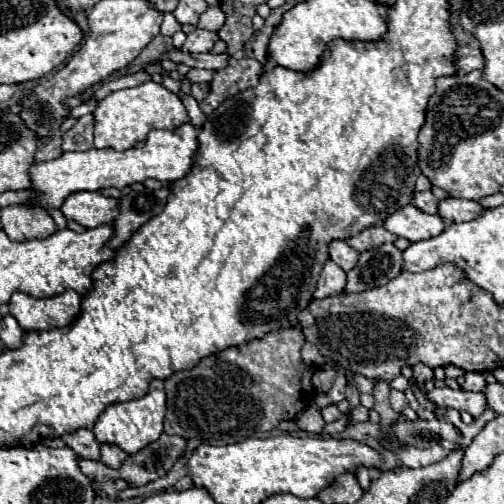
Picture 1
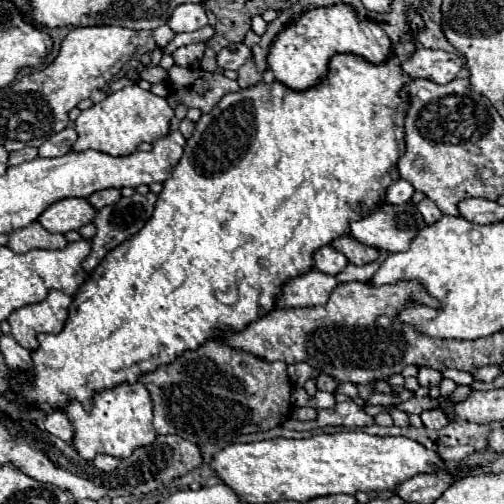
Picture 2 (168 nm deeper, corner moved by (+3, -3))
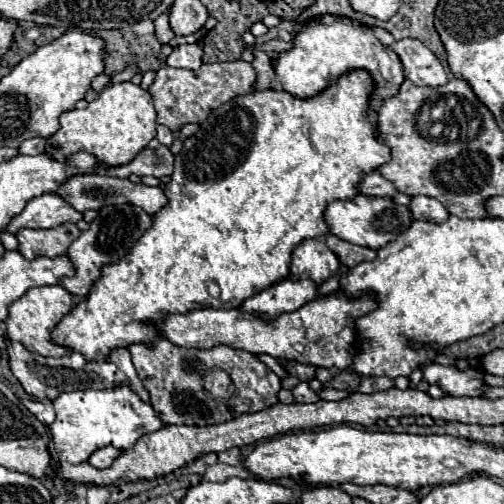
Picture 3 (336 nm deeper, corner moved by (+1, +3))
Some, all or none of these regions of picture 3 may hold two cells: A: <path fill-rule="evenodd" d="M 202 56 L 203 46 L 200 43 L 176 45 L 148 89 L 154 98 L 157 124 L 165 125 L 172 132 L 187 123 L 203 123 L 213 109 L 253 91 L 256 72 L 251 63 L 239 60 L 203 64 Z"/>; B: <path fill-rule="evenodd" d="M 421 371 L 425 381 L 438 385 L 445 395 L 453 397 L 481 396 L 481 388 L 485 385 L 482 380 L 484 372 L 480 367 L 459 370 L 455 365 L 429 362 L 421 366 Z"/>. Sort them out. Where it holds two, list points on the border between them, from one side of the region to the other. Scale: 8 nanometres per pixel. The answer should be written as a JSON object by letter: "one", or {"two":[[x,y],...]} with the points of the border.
{"A":{"two":[[202,63],[195,69],[164,65]]},"B":"one"}

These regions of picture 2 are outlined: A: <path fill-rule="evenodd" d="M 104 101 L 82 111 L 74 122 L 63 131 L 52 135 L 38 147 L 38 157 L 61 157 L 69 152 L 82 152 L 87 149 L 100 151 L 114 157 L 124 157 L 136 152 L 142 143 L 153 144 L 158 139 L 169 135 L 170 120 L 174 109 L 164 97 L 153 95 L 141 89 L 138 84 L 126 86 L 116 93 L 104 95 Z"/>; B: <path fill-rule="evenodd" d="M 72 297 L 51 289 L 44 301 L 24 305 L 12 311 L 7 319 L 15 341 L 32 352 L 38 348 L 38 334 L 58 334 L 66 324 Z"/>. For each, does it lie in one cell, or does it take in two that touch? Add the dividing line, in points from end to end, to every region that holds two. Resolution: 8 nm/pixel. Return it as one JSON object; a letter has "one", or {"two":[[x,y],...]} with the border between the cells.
{"A":{"two":[[72,123],[76,138],[71,144],[71,151]]},"B":"one"}

